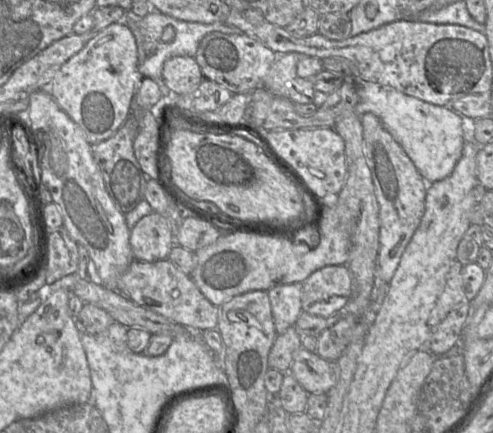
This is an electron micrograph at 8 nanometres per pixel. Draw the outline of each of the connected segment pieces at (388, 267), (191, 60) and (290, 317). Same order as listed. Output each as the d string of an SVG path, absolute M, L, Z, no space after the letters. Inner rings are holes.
M365 113L361 116L361 121L364 136L364 154L372 173L375 195L379 204L379 278L390 284L402 255L424 216L429 184L402 146L375 114Z
M175 56L164 63L162 78L174 94L183 95L197 89L204 76L194 57Z
M303 282L283 284L268 290L277 334L294 326L302 309Z

